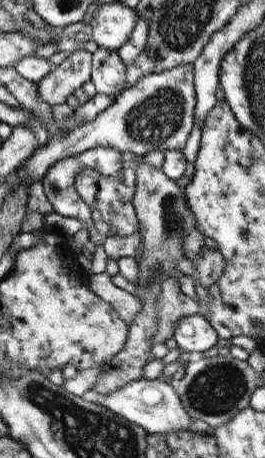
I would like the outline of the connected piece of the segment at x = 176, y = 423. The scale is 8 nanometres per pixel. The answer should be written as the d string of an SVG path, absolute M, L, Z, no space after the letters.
M137 379L136 381L125 384L123 388L119 388L107 395L99 395L97 393L95 405L111 411L113 415L124 418L126 421L143 428L147 434L155 433L172 433L172 431L186 431L191 426L191 418L181 407L181 403L176 393L164 381L157 379Z

